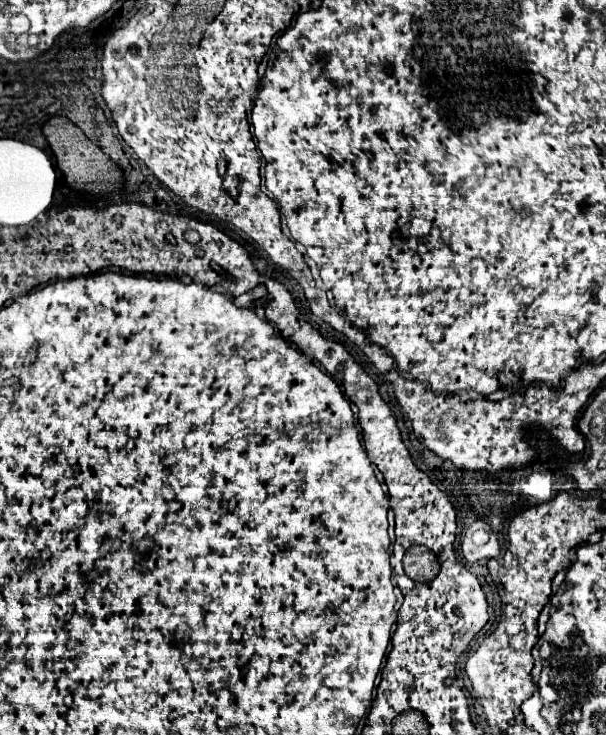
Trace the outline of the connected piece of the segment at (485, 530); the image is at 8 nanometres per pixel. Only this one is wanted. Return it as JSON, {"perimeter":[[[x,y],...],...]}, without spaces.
{"perimeter":[[[479,519],[466,529],[461,552],[466,563],[475,563],[499,557],[500,544],[491,526]]]}

